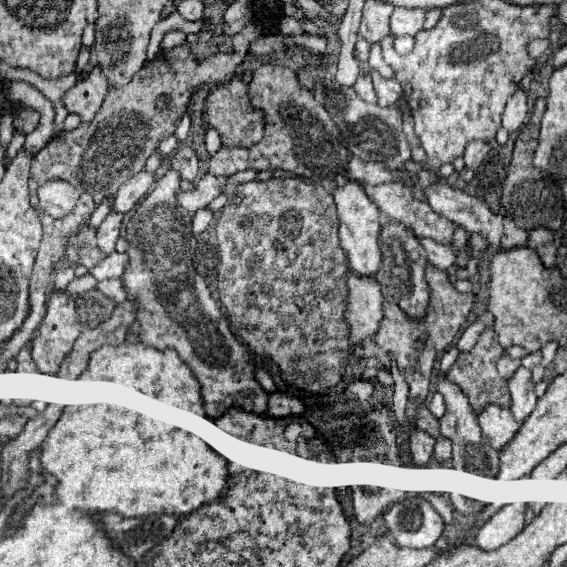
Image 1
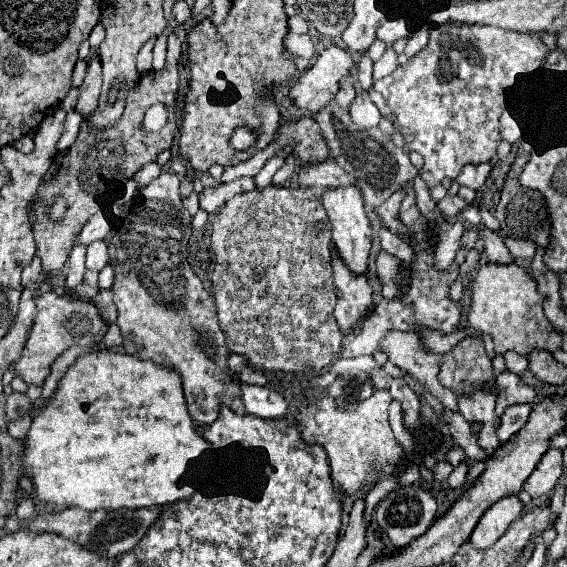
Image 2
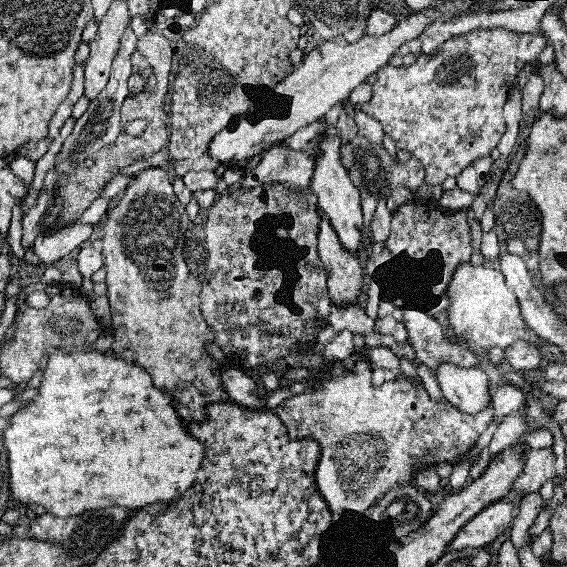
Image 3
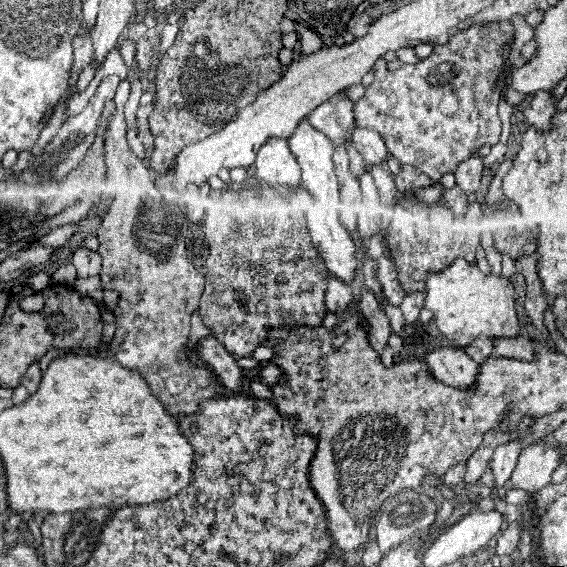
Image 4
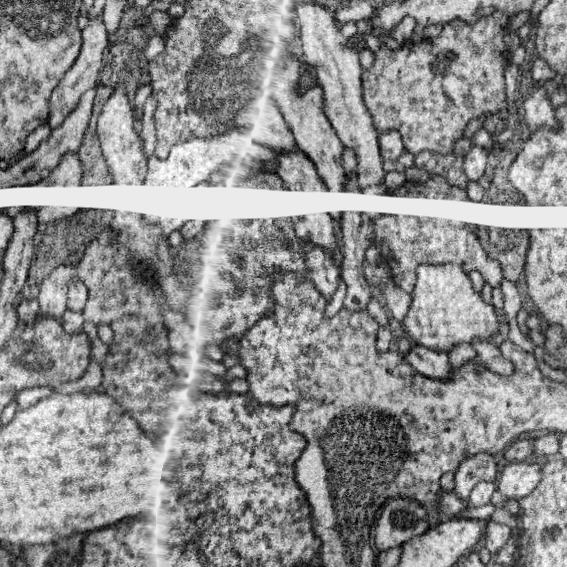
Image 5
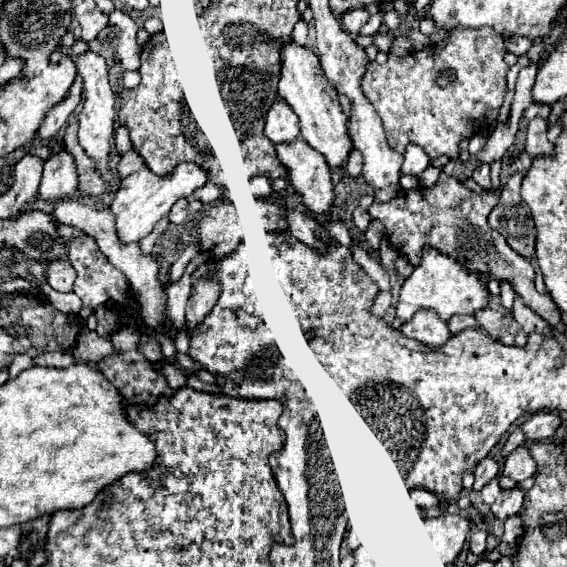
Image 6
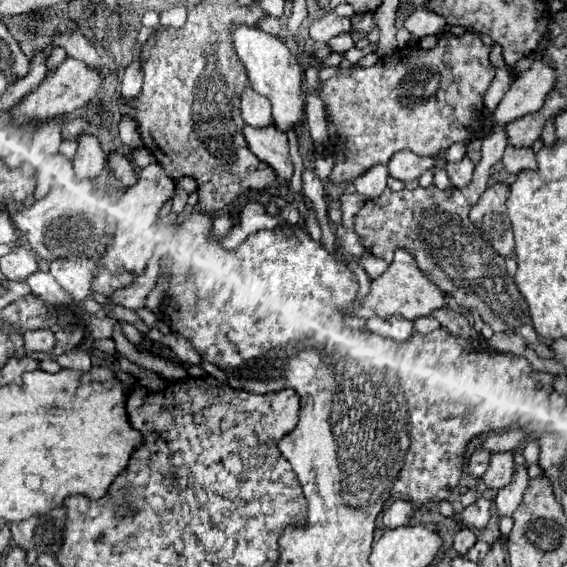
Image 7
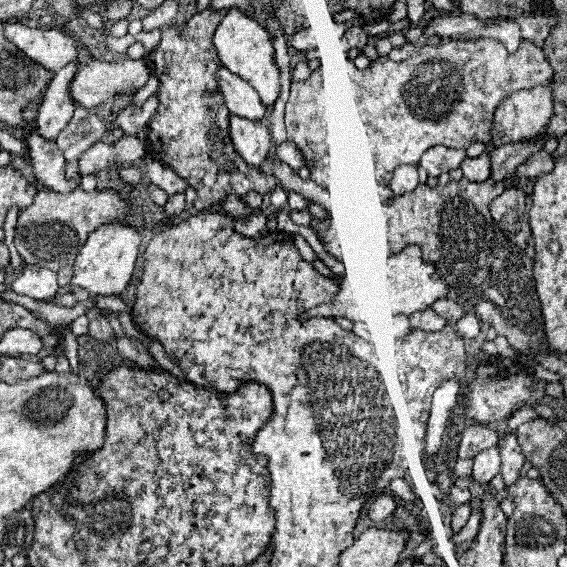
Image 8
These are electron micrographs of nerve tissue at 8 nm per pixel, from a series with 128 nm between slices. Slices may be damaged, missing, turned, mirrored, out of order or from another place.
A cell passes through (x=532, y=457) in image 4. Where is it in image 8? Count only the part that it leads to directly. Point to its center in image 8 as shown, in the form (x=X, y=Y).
(x=486, y=465)

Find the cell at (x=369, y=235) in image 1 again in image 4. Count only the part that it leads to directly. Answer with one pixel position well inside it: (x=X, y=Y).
(x=314, y=151)

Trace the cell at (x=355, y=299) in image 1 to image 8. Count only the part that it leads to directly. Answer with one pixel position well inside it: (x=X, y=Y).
(x=252, y=140)

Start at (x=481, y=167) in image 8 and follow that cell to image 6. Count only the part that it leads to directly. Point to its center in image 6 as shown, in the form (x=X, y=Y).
(x=481, y=175)

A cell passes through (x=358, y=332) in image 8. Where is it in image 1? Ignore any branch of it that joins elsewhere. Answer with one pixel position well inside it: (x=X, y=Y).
(x=498, y=428)

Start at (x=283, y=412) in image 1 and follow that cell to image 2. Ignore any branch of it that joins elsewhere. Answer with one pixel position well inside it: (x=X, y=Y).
(x=258, y=400)

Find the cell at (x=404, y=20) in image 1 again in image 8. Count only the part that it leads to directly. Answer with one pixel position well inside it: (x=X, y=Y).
(x=309, y=39)

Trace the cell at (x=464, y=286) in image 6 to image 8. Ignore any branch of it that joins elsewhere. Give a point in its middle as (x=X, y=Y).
(x=400, y=284)

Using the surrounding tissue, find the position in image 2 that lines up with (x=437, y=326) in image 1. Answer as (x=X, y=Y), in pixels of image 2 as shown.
(x=435, y=339)

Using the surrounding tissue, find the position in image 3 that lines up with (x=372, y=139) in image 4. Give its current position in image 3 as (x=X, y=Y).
(x=378, y=139)

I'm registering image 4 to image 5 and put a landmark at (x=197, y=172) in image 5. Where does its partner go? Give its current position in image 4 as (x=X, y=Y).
(x=192, y=184)

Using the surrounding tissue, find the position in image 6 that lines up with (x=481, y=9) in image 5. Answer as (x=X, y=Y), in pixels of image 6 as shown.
(x=490, y=23)

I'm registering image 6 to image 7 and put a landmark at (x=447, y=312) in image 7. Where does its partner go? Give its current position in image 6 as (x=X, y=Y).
(x=469, y=306)

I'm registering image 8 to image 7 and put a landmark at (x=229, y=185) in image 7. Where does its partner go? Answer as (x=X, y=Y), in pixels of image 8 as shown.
(x=227, y=189)

